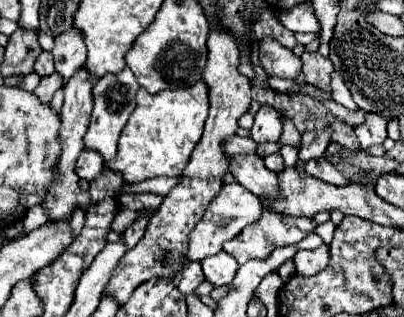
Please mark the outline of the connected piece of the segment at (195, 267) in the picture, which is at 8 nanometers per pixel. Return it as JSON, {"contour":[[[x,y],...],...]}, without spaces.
{"contour":[[[187,263],[183,273],[181,273],[181,283],[179,283],[179,289],[183,295],[189,295],[195,291],[197,285],[201,285],[205,281],[203,277],[203,271],[201,271],[201,263]]]}

